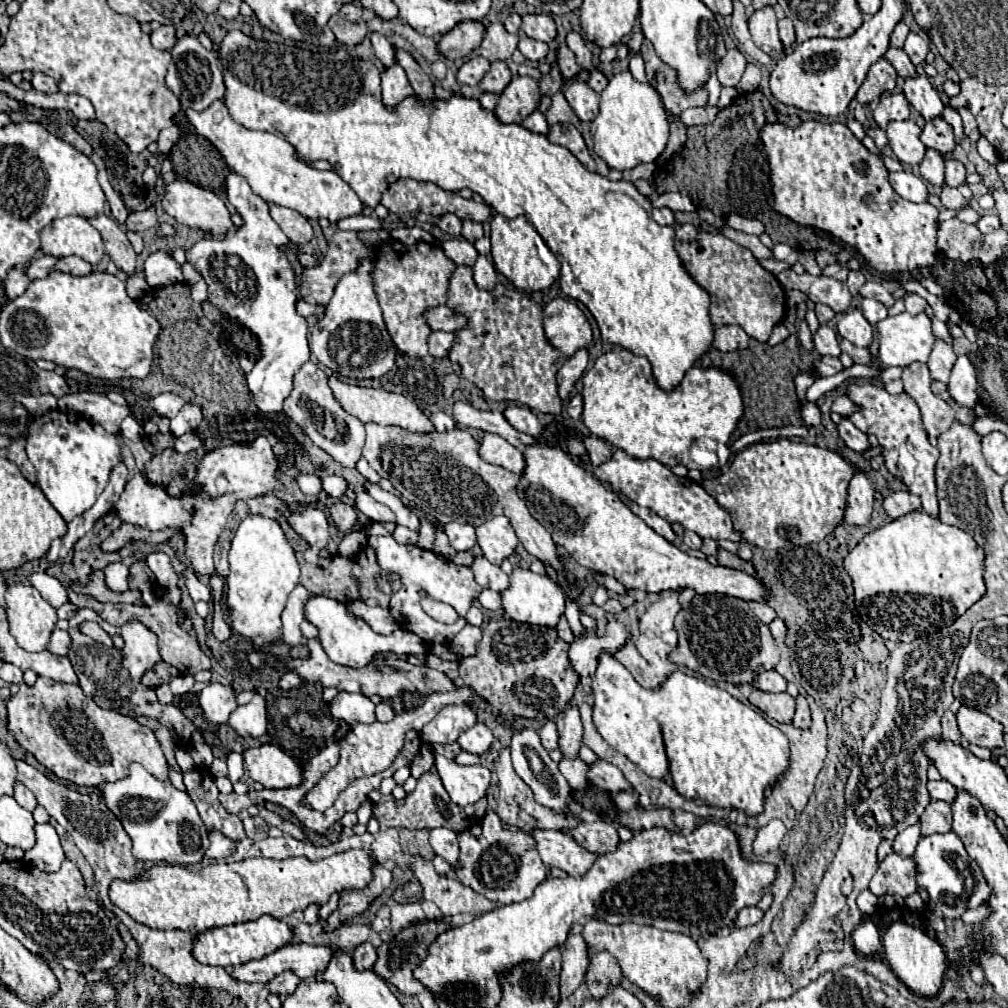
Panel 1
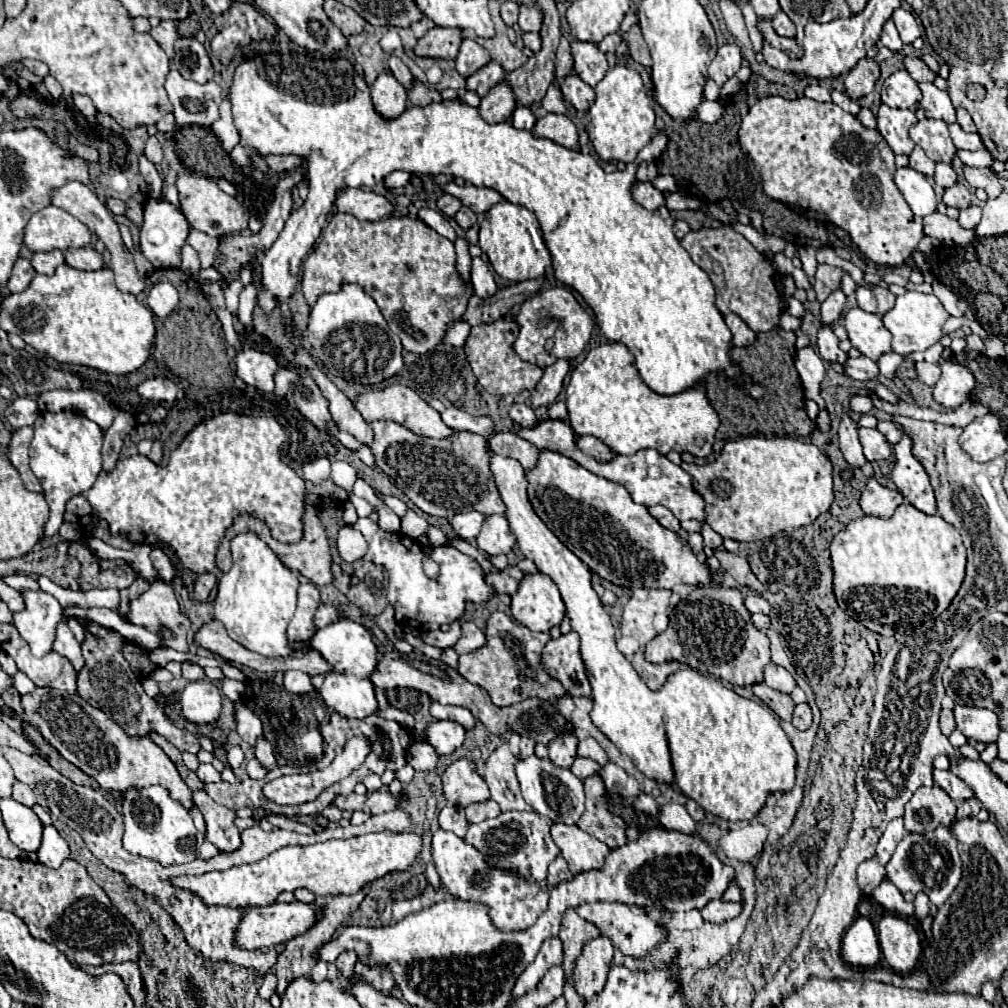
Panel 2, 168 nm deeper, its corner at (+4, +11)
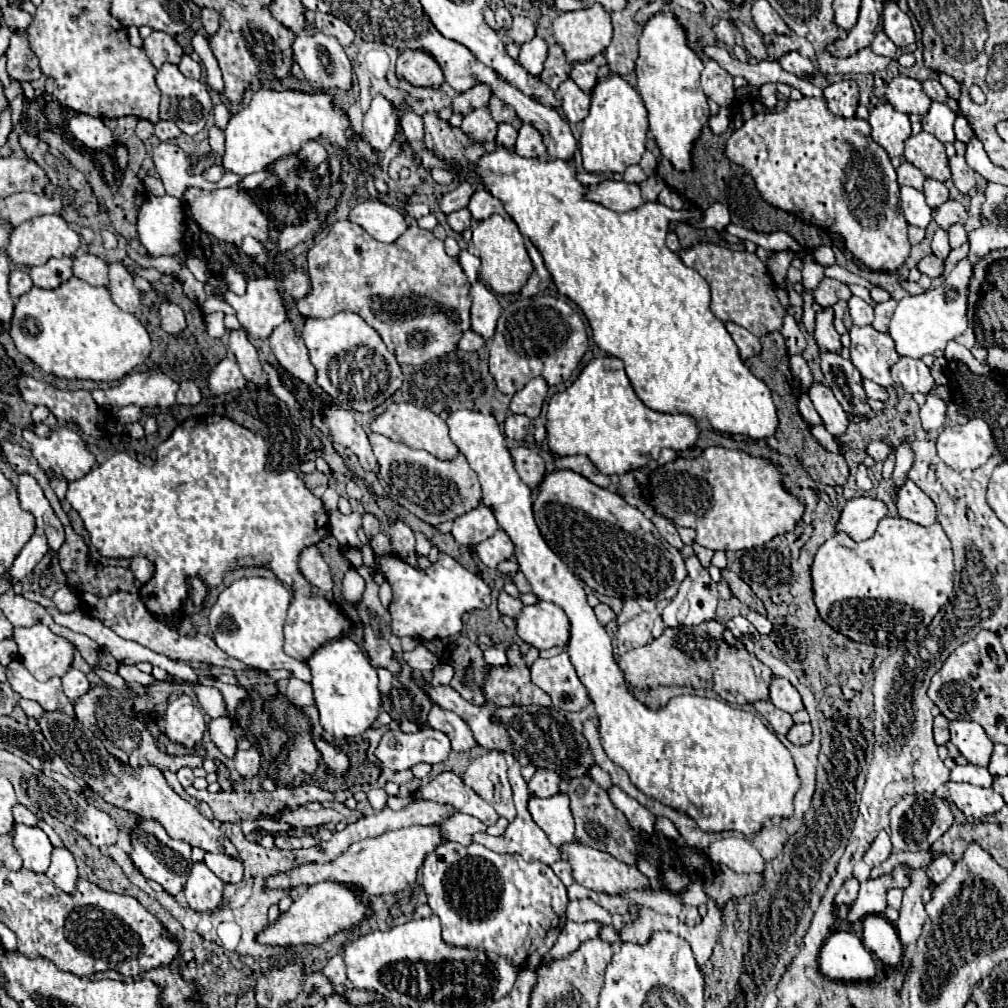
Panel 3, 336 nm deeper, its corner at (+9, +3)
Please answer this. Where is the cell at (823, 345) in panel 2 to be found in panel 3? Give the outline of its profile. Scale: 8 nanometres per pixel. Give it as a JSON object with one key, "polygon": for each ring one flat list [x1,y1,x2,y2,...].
{"polygon":[[822,352,820,366,826,382,830,384,830,390,834,392,842,408,854,416,870,418,872,408,866,404,866,394,862,390,862,376,854,368,854,364,850,360,844,360,836,352]]}

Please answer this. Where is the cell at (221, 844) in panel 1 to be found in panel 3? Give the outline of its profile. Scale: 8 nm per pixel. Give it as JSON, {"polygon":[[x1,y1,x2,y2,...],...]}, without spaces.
{"polygon":[[194,862,192,874,184,886,184,894,194,910,212,912,220,908,222,886,224,882,204,862]]}

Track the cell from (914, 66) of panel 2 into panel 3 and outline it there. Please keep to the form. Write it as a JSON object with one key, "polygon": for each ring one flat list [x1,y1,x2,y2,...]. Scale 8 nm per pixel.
{"polygon":[[924,80,924,82,922,82,922,90,924,90,932,100,938,100,938,102,946,102,946,98,948,98,946,90,940,86,938,80]]}

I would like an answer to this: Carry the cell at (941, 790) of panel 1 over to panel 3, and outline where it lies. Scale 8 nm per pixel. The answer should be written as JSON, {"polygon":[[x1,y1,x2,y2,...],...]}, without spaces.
{"polygon":[[946,782,946,788,948,800,956,804,966,816,972,818,996,814,1004,806,1002,796,996,794,992,788,978,788,972,784,956,784,956,782]]}

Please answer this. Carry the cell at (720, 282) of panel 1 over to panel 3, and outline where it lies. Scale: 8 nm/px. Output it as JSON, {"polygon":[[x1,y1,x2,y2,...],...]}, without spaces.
{"polygon":[[700,242,692,248,680,250,680,258,688,268,694,268,710,284,712,312,718,320,736,322,754,336,764,336,782,328,782,318,786,310,780,306,776,298,776,284,768,268,758,260,756,254,748,254,744,250,732,252,718,244]]}

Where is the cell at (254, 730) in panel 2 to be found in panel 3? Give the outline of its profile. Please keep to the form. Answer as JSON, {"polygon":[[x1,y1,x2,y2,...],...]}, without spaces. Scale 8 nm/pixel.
{"polygon":[[256,746,248,748,248,750,238,750,236,758,234,758,236,770,242,778,252,778,258,774,260,768,260,752]]}

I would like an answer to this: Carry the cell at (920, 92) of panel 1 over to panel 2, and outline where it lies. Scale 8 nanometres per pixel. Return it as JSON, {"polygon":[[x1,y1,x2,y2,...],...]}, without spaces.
{"polygon":[[923,82,919,86,923,92,921,108,925,110,925,116,953,124,955,122,955,106,951,104,949,94,939,90,935,84,929,84,929,82]]}

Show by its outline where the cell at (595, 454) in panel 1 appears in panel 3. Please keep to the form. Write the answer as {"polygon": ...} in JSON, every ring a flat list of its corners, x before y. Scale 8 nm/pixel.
{"polygon":[[580,454,580,456,560,456,556,458,556,468,570,468,582,476,586,476,590,482,606,488,610,484,610,478,606,474,600,474,596,470,596,466,590,462,588,456]]}

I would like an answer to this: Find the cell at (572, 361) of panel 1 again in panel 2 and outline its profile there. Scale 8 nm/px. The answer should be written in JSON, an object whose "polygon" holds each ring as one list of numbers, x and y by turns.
{"polygon":[[557,360,553,366,545,368,541,380,537,382,537,386,531,390,531,406,539,408,539,406,551,406,561,388,563,388,563,378,569,372,569,362,567,360]]}

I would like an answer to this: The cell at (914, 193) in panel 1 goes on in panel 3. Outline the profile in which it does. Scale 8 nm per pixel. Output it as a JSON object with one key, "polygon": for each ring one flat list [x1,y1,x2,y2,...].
{"polygon":[[900,186,900,200,902,200,902,212,906,220,912,226,926,228,932,220,932,208,926,204,924,194,910,186]]}

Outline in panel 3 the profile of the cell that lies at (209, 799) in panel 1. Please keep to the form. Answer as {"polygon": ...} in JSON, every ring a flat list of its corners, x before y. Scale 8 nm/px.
{"polygon":[[206,852,204,862,222,882,240,882,240,878,242,878,240,858,234,858,234,856,228,856,228,854]]}

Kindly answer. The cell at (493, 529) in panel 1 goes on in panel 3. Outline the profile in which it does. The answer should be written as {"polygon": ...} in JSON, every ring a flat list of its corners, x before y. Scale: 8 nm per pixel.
{"polygon":[[500,528,496,530,496,534,484,542,480,542,476,546,476,552,478,552,478,558,488,566,488,568,496,568,502,560,508,560,514,552,514,546,512,546,512,540,508,538,508,534]]}

